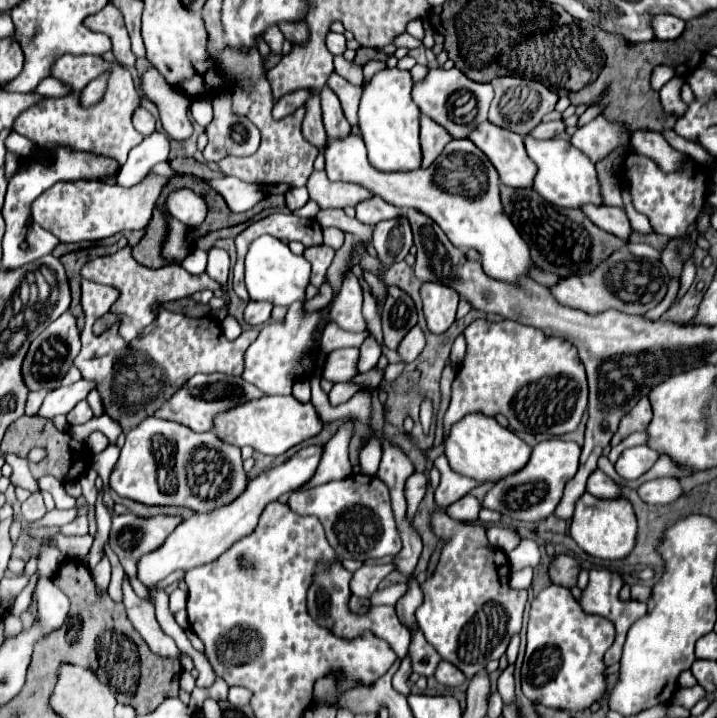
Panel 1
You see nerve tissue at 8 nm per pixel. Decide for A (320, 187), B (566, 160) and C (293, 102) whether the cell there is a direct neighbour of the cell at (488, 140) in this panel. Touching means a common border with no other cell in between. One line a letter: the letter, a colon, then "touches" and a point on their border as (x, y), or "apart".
A: apart
B: touches (530, 160)
C: apart

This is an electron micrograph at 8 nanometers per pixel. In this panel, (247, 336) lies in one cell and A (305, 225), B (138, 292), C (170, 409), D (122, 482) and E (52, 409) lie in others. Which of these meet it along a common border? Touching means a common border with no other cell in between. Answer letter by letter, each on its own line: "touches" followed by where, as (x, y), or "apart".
A: apart
B: touches (107, 285)
C: touches (189, 378)
D: touches (138, 424)
E: touches (92, 380)

